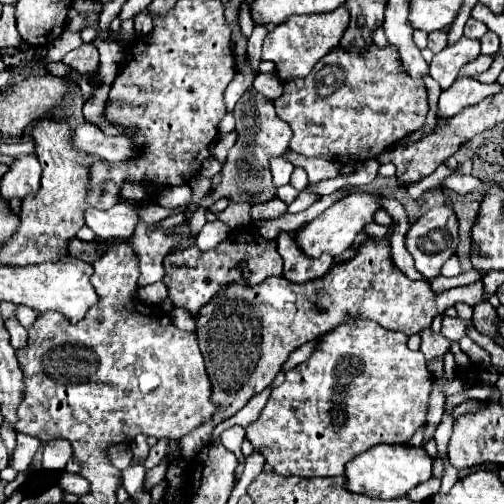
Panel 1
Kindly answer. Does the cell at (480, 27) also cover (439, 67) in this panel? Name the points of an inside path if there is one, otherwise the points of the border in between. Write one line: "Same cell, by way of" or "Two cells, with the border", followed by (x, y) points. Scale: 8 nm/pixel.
Two cells, with the border (463, 35), (467, 36), (468, 38), (480, 39)

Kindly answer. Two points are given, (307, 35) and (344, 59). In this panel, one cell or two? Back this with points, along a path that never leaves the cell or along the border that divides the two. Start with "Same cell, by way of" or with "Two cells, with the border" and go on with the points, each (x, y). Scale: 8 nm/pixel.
Two cells, with the border (284, 82), (309, 76), (314, 66), (322, 58), (325, 58), (326, 54), (329, 54), (336, 46), (340, 45)

